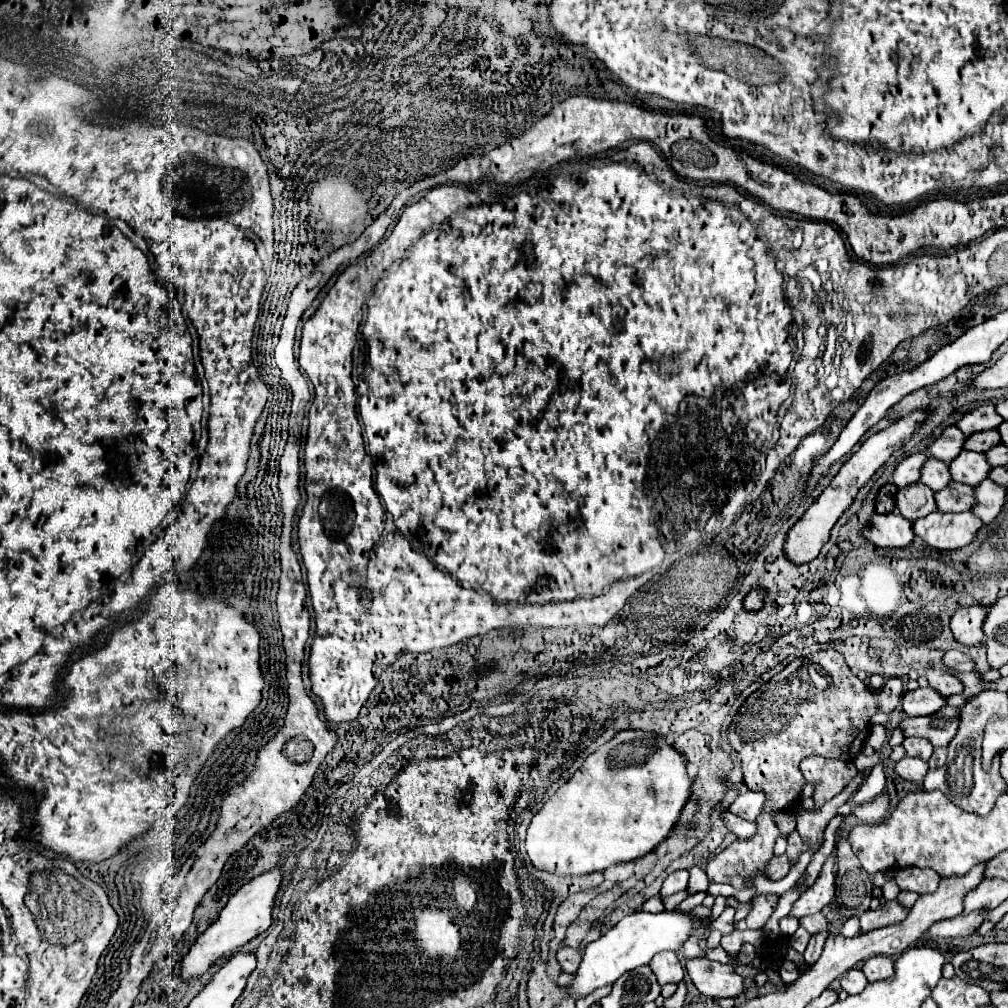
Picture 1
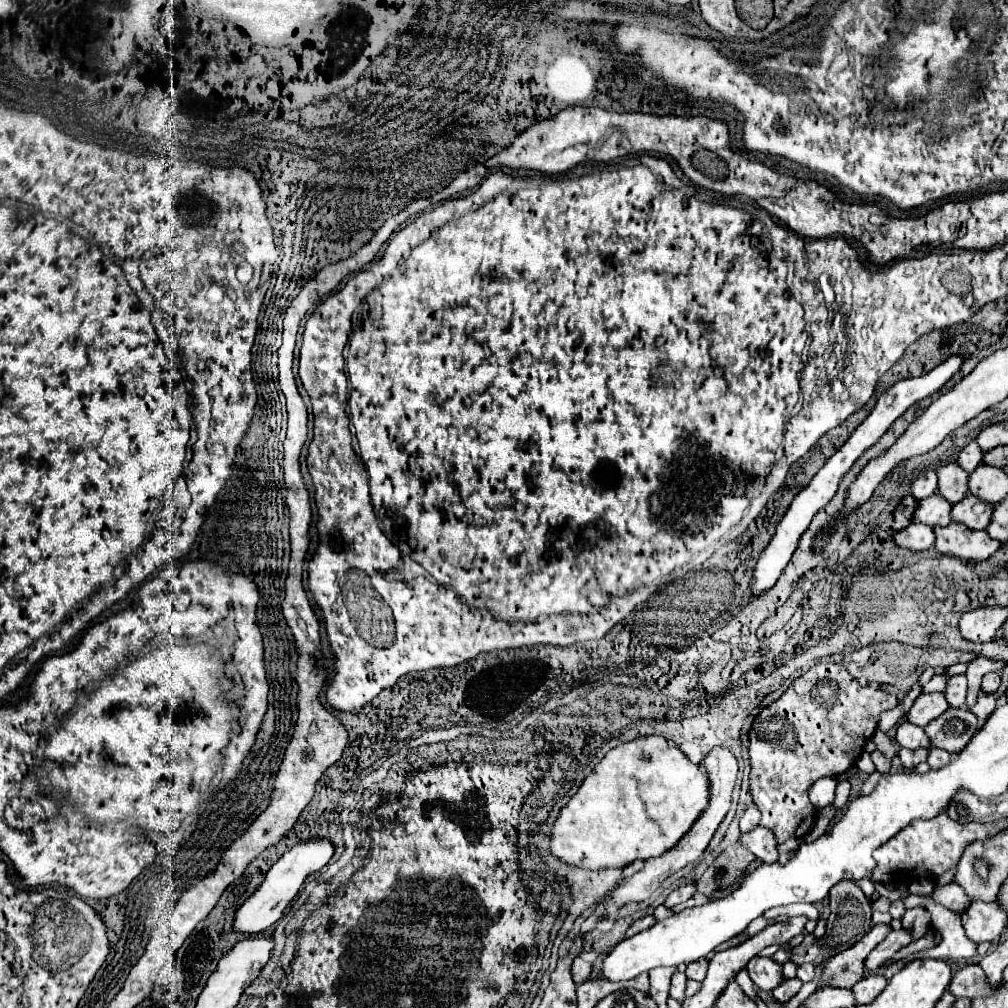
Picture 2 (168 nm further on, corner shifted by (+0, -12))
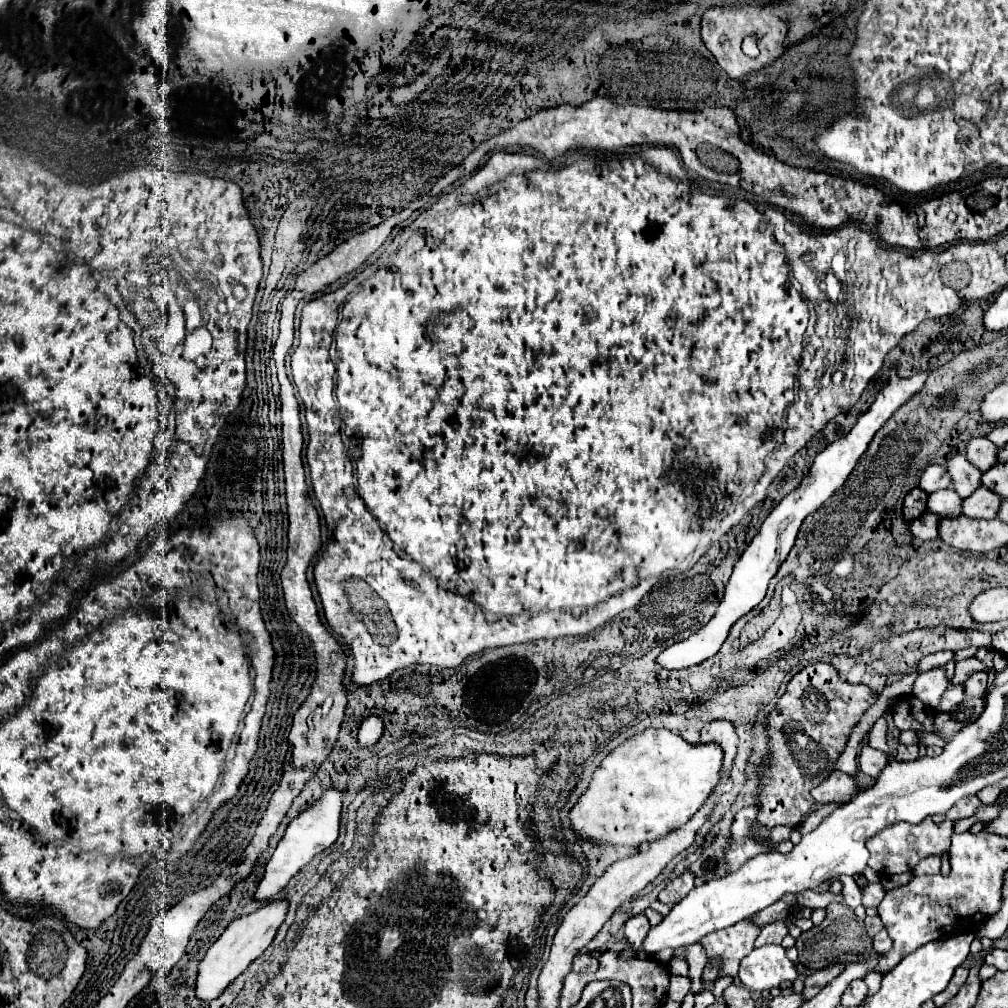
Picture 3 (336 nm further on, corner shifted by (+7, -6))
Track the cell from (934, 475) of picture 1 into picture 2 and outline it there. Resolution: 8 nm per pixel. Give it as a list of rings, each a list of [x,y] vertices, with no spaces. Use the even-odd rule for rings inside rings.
[[[957,462],[939,468],[937,478],[939,478],[939,494],[951,500],[951,504],[961,502],[969,494],[969,486],[967,486],[969,472],[965,472]]]

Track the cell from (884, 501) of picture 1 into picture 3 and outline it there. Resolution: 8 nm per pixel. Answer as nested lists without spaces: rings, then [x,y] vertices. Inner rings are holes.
[[[914,488],[906,494],[904,506],[902,506],[902,514],[904,514],[906,522],[910,522],[926,512],[926,498],[928,498],[928,494],[922,492],[920,488]]]

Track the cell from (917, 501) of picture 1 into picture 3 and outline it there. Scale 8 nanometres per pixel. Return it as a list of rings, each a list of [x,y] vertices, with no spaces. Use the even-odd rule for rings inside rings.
[[[950,488],[928,494],[928,512],[938,514],[940,518],[958,518],[962,514],[960,508],[962,498]]]

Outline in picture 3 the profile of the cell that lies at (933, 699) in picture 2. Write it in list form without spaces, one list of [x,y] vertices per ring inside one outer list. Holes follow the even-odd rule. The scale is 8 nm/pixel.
[[[936,668],[936,670],[930,670],[930,672],[924,672],[916,678],[914,682],[914,688],[912,688],[912,694],[924,702],[924,706],[936,710],[938,708],[938,702],[944,694],[944,690],[948,688],[948,678],[944,676],[944,670],[942,668]]]

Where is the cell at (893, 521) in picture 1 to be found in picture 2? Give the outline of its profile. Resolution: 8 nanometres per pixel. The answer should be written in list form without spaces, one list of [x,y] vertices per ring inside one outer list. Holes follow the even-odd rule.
[[[913,522],[905,530],[897,532],[895,542],[897,542],[897,546],[903,546],[907,550],[915,550],[917,552],[917,550],[931,548],[935,544],[935,534],[933,534],[933,528],[931,526]]]

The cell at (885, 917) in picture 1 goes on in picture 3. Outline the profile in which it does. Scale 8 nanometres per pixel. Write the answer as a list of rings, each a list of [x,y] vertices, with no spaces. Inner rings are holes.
[[[832,964],[832,966],[826,966],[824,970],[814,970],[810,976],[806,976],[804,980],[804,998],[810,1000],[812,996],[816,996],[832,978],[836,978],[842,970],[846,968],[846,964]]]

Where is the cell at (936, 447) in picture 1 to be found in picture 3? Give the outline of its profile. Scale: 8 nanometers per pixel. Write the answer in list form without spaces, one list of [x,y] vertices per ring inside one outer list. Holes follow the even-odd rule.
[[[972,438],[966,446],[968,462],[974,462],[974,466],[980,472],[984,472],[996,464],[996,454],[998,454],[998,448],[992,442],[988,442],[986,438]]]

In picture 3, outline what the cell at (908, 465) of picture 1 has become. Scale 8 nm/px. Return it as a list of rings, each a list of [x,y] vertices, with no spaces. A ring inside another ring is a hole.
[[[928,466],[920,478],[920,488],[928,494],[936,492],[936,490],[942,490],[942,488],[948,488],[950,484],[950,476],[946,472],[944,466]]]

